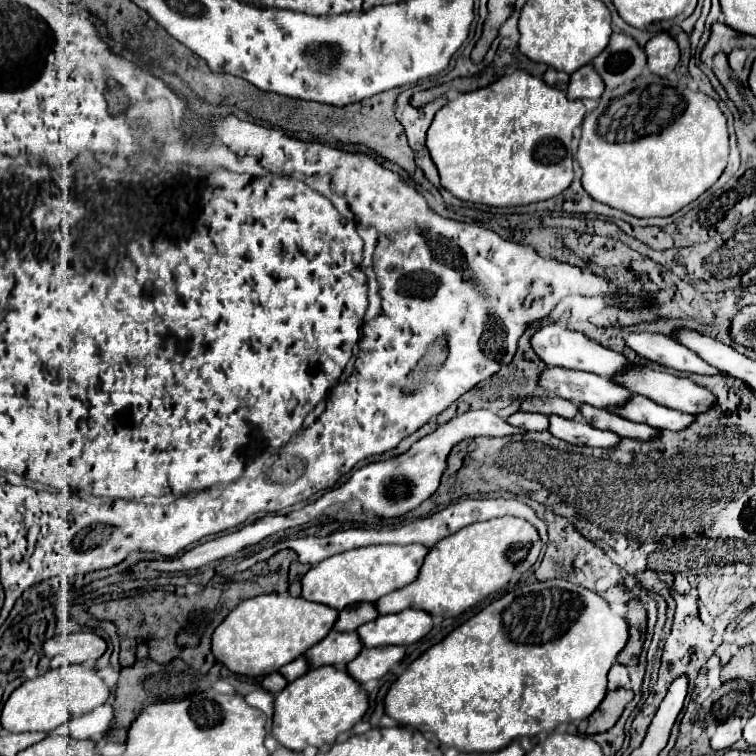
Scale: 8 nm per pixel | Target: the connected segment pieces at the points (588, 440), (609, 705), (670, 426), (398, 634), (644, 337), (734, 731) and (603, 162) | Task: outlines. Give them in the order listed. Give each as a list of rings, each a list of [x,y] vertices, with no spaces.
[[[550,416],[550,432],[570,444],[578,446],[592,446],[592,448],[616,448],[620,442],[620,436],[614,432],[598,430],[590,426],[588,422],[582,422],[580,418],[568,420],[560,416]]]
[[[618,688],[614,692],[608,692],[606,698],[602,700],[602,704],[598,706],[598,710],[590,718],[580,722],[578,732],[586,734],[586,736],[592,736],[592,734],[600,734],[600,732],[610,730],[618,722],[626,704],[632,698],[634,698],[634,692],[626,690],[626,688]]]
[[[636,396],[626,406],[622,406],[620,410],[614,408],[612,412],[620,414],[622,418],[628,418],[632,422],[642,422],[652,428],[672,430],[672,432],[686,430],[686,426],[690,426],[690,422],[694,422],[694,418],[696,418],[696,416],[672,410],[668,406],[660,406],[646,396]]]
[[[402,610],[398,614],[378,616],[374,622],[360,626],[360,640],[366,648],[398,644],[408,646],[432,630],[432,616],[424,610]]]
[[[630,334],[626,338],[626,344],[638,352],[640,356],[658,362],[662,366],[688,372],[688,374],[702,374],[702,376],[728,376],[720,372],[714,366],[708,366],[698,354],[694,354],[690,348],[678,344],[672,338],[660,336],[660,334]]]
[[[728,718],[724,724],[716,728],[716,734],[710,740],[712,750],[728,750],[732,744],[736,744],[742,738],[742,720],[740,718]]]
[[[650,74],[602,94],[598,106],[586,114],[582,122],[582,138],[576,160],[584,170],[582,186],[594,200],[636,218],[648,218],[672,216],[702,196],[724,172],[728,152],[726,116],[722,114],[718,102],[686,86],[674,88],[666,78]]]

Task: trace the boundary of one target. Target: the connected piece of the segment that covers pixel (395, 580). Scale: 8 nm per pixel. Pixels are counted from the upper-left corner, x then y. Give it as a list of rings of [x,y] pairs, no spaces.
[[[384,544],[336,554],[332,558],[326,558],[326,562],[312,566],[306,572],[306,576],[302,578],[302,596],[310,602],[332,606],[336,610],[342,610],[358,602],[376,602],[378,598],[414,582],[420,574],[422,562],[428,552],[430,548],[418,544],[408,546]]]

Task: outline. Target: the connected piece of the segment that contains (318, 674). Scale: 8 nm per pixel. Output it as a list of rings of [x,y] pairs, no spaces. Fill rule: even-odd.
[[[334,666],[310,668],[276,696],[276,712],[270,734],[288,750],[302,752],[306,746],[332,746],[338,734],[352,730],[368,712],[368,694],[346,670]]]

